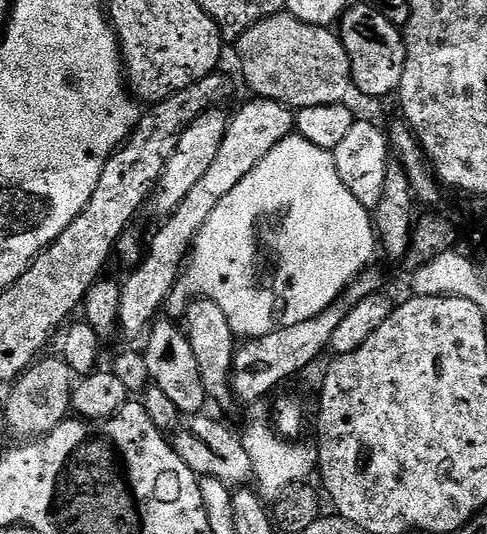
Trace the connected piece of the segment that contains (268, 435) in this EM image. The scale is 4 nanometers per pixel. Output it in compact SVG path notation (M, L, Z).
M263 404L258 407L258 410L260 416L265 419L255 418L249 421L245 432L243 431L241 441L247 450L247 458L251 458L256 491L262 501L272 502L291 483L308 481L311 477L309 475L312 472L314 475L318 471L317 446L313 442L297 444L301 442L294 442L292 439L279 435L273 427L272 419L269 419L270 407Z

